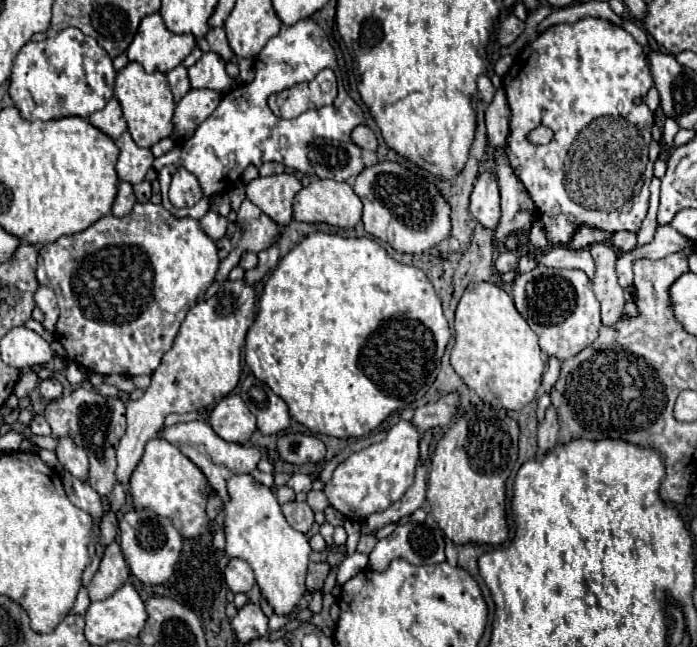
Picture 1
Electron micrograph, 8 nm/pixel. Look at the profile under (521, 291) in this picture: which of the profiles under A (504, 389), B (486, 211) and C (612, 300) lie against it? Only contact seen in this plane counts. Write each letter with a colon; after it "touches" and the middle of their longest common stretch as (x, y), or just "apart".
A: touches (527, 322)
B: apart
C: touches (598, 301)

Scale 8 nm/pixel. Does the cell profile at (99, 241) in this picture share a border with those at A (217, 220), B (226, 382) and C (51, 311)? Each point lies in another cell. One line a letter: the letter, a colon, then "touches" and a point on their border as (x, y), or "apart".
A: touches (206, 233)
B: touches (174, 338)
C: touches (57, 304)

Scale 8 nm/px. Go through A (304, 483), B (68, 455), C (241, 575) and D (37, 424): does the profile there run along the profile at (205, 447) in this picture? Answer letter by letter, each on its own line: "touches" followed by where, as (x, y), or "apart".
A: apart
B: apart
C: apart
D: apart

